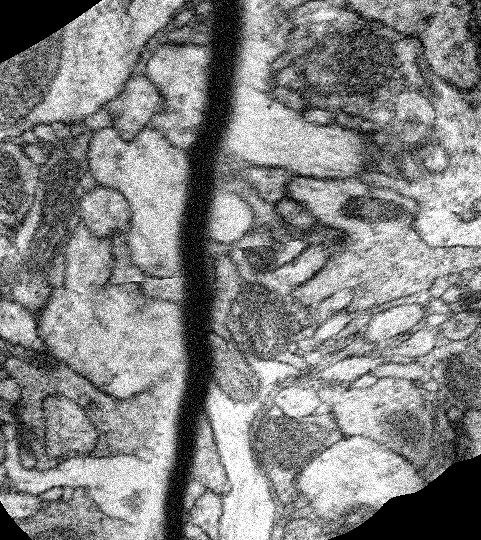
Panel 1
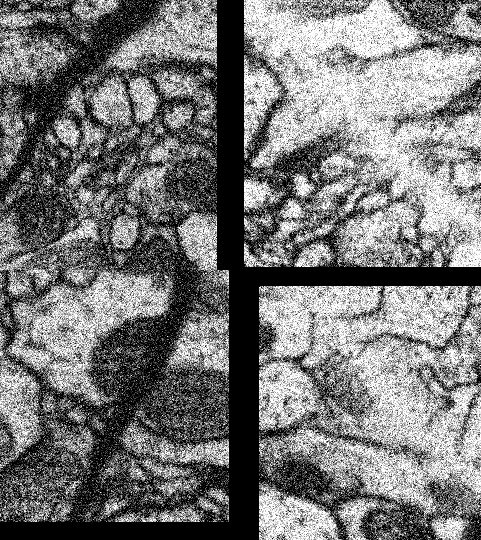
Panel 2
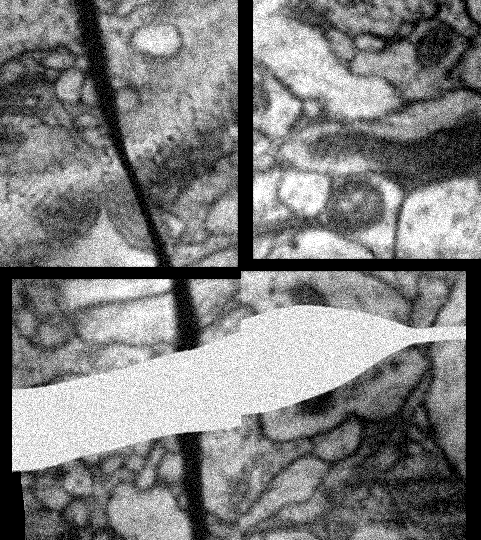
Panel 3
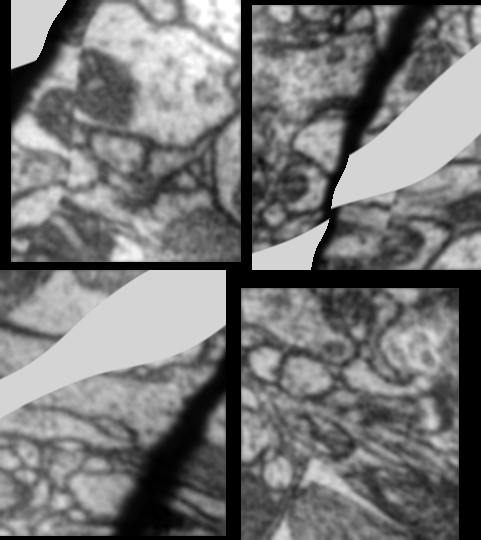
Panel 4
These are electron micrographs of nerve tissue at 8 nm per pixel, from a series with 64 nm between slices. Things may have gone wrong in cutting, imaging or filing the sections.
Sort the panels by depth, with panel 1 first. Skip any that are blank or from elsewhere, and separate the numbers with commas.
1, 3, 4, 2

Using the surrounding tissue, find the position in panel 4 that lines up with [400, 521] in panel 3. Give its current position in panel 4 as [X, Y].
[172, 255]

